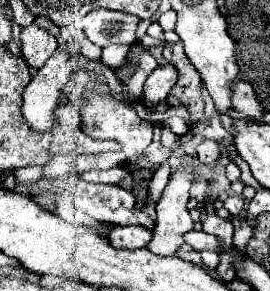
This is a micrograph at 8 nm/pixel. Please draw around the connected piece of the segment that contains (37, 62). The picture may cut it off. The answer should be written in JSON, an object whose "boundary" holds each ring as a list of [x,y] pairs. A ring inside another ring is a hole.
{"boundary":[[[36,23],[24,27],[20,33],[22,59],[28,63],[28,67],[40,69],[52,57],[56,47],[56,37],[52,37],[46,29],[40,29]]]}

